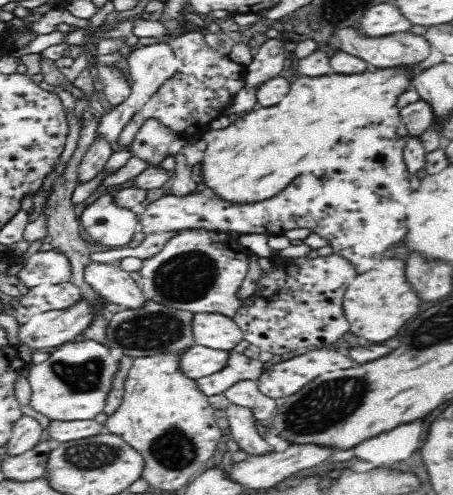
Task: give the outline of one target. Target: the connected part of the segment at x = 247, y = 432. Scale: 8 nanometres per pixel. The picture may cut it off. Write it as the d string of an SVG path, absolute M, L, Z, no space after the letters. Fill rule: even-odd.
M230 403L225 411L229 421L231 438L238 444L238 449L246 453L247 457L261 456L275 451L274 447L270 446L258 434L254 424L257 419L254 418L252 410Z

